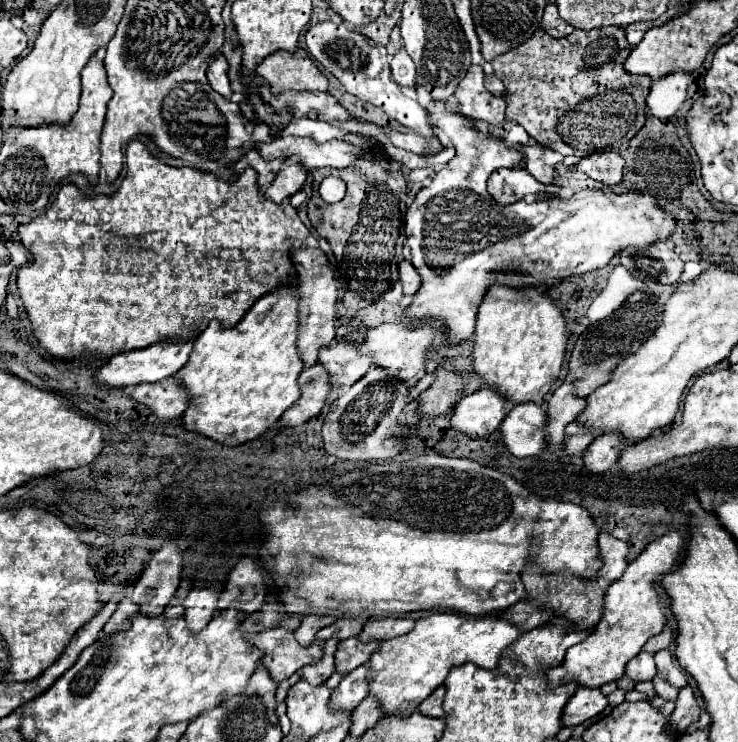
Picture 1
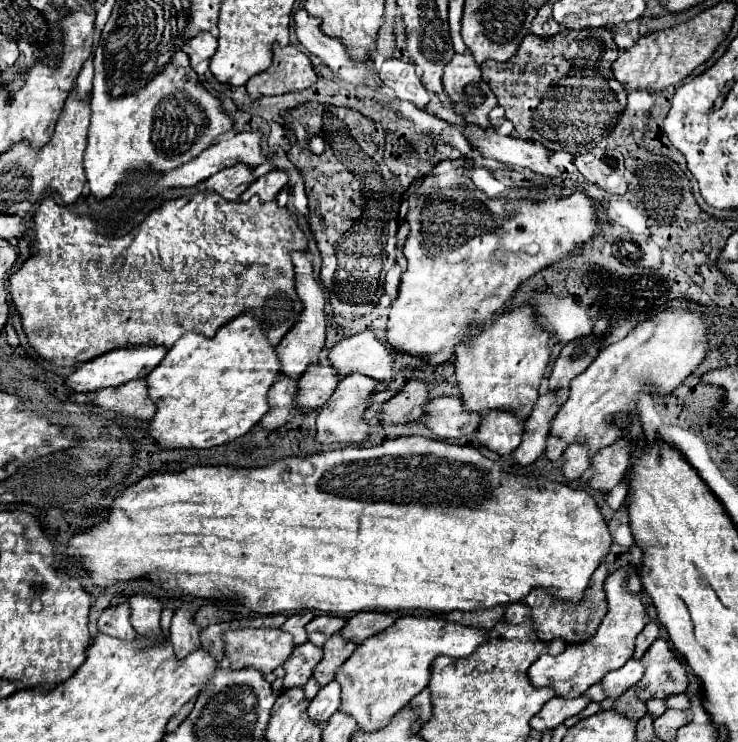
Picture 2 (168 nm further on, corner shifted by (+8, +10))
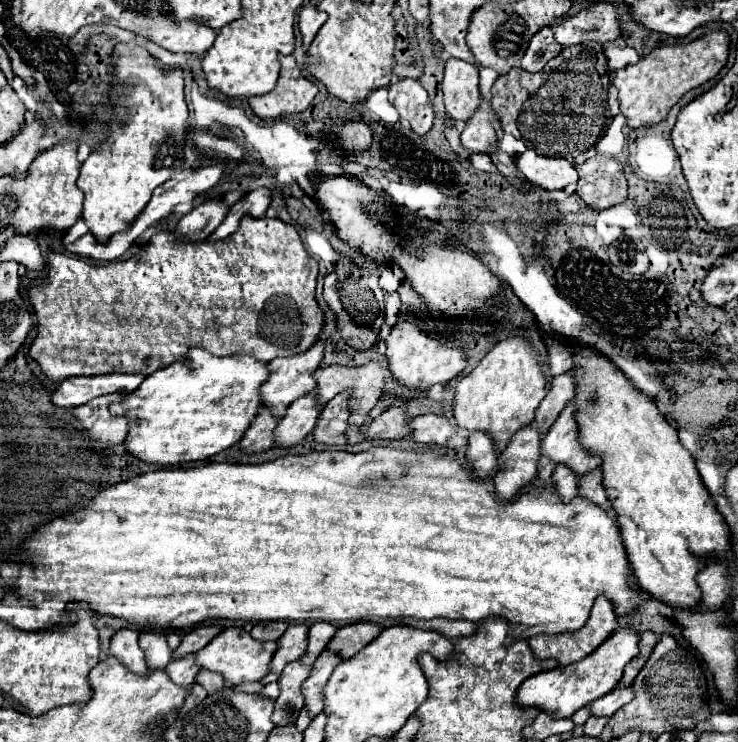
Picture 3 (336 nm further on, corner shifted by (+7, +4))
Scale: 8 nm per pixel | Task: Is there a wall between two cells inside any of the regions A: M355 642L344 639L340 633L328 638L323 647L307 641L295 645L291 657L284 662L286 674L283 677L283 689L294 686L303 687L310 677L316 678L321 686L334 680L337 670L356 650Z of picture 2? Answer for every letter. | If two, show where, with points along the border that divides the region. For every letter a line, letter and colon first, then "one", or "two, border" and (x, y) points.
A: two, border (323, 647), (322, 657), (313, 670), (313, 676)

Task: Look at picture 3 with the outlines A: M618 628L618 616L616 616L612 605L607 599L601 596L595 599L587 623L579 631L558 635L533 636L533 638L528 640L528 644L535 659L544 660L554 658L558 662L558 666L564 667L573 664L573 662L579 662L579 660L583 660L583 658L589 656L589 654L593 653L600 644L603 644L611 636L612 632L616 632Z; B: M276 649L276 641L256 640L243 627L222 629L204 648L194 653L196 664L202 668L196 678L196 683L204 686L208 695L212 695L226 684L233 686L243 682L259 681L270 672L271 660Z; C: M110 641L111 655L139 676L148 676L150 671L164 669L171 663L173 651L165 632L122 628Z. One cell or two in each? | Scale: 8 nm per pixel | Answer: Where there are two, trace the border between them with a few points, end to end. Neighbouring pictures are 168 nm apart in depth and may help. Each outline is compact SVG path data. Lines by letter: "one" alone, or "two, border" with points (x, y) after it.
A: one
B: two, border (202, 669), (216, 672), (225, 684)
C: two, border (140, 631), (137, 636), (138, 646), (142, 650), (144, 662), (150, 670)

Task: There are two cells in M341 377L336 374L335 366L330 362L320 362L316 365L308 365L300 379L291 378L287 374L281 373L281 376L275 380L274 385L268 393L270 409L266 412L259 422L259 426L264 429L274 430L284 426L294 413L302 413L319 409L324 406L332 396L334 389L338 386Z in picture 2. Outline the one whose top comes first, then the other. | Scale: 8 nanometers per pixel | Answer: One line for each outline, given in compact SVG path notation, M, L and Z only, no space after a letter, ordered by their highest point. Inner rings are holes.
M330 362L308 365L299 379L296 397L296 412L302 413L324 406L338 386L341 377L336 374L335 366Z
M287 374L275 380L268 393L270 409L259 422L264 429L274 430L284 426L291 415L296 413L296 397L299 390L299 379L291 378Z

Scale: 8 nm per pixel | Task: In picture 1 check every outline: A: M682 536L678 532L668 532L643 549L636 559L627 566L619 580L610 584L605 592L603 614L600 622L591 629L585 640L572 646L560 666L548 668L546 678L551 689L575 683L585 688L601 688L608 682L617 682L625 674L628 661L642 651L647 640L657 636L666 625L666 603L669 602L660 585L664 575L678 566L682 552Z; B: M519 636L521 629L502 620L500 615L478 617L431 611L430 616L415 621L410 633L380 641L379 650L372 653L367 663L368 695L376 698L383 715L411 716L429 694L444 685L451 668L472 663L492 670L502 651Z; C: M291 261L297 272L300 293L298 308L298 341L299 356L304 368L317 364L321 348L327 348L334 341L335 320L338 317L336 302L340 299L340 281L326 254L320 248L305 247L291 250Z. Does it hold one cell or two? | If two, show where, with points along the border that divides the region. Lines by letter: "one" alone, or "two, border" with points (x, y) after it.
A: one
B: one
C: one

